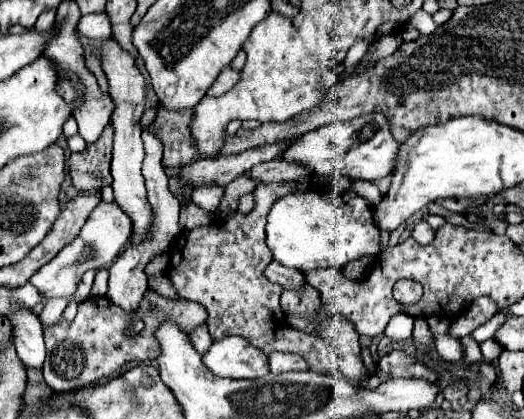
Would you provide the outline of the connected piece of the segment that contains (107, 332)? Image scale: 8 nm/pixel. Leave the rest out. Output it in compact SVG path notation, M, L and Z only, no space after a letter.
M149 290L145 292L133 320L137 320L137 318L145 324L143 332L139 332L137 336L129 336L129 332L125 332L125 328L129 328L127 312L121 312L121 308L117 308L117 304L113 304L107 296L87 298L85 302L81 302L75 320L67 328L65 328L65 320L61 320L51 330L45 330L45 346L47 346L47 360L43 366L45 382L55 392L67 392L67 390L97 382L97 380L113 374L125 362L157 360L161 350L157 346L155 332L157 332L157 324L161 324L161 320L173 320L187 336L195 328L207 324L207 312L203 306L183 298L171 300L171 298L165 298L159 294L149 294Z

